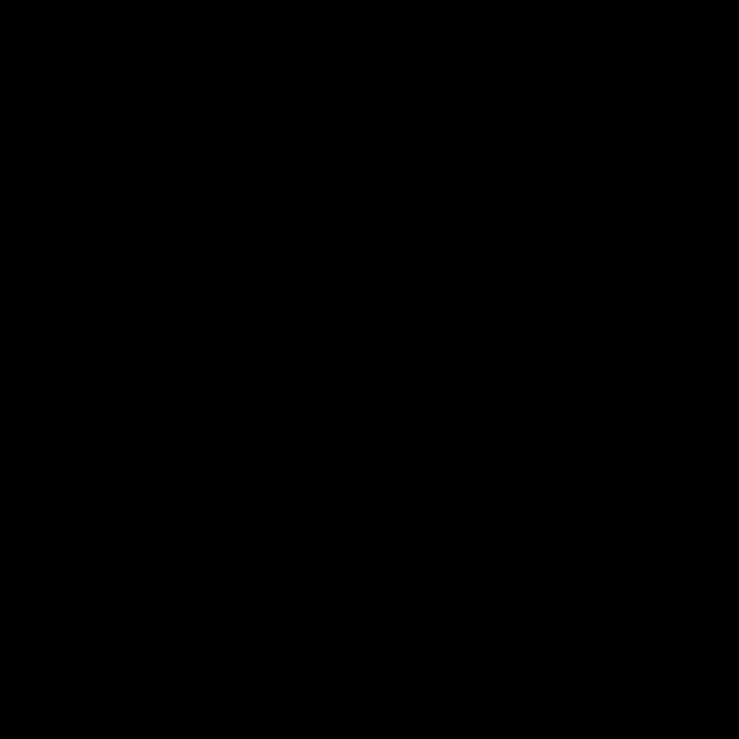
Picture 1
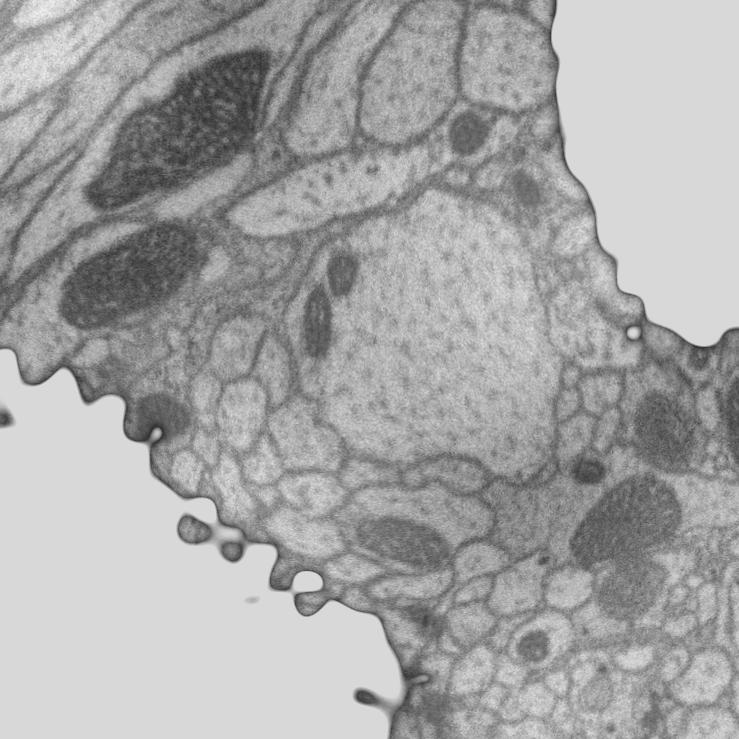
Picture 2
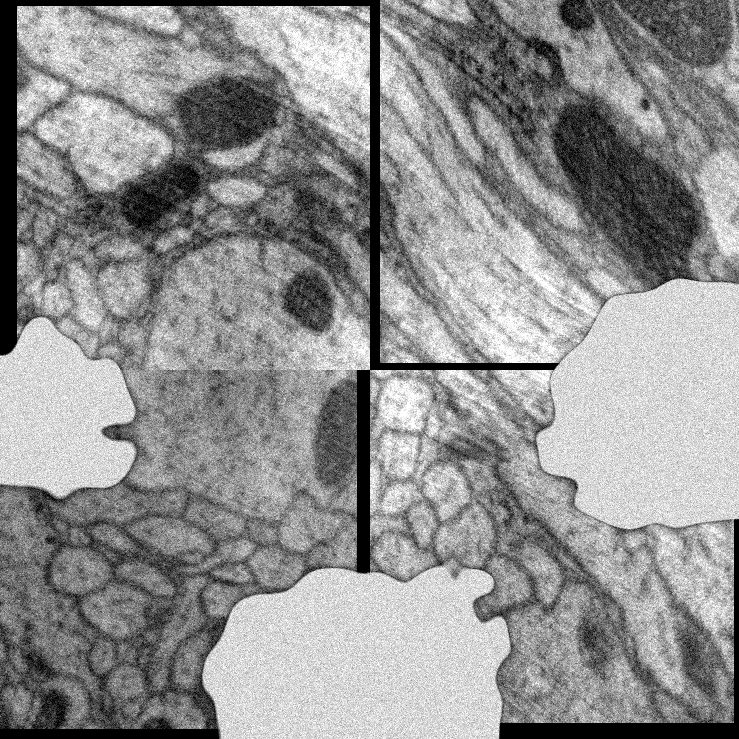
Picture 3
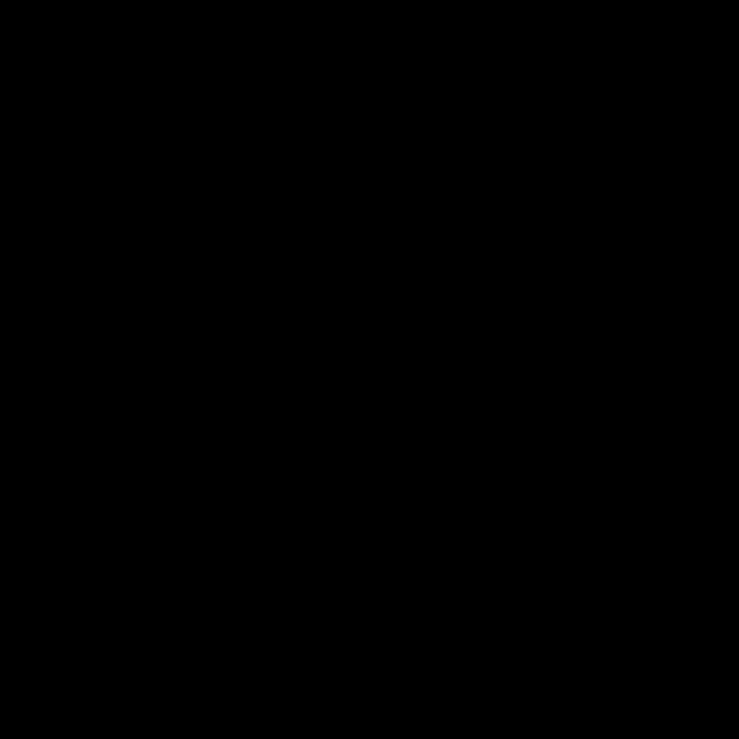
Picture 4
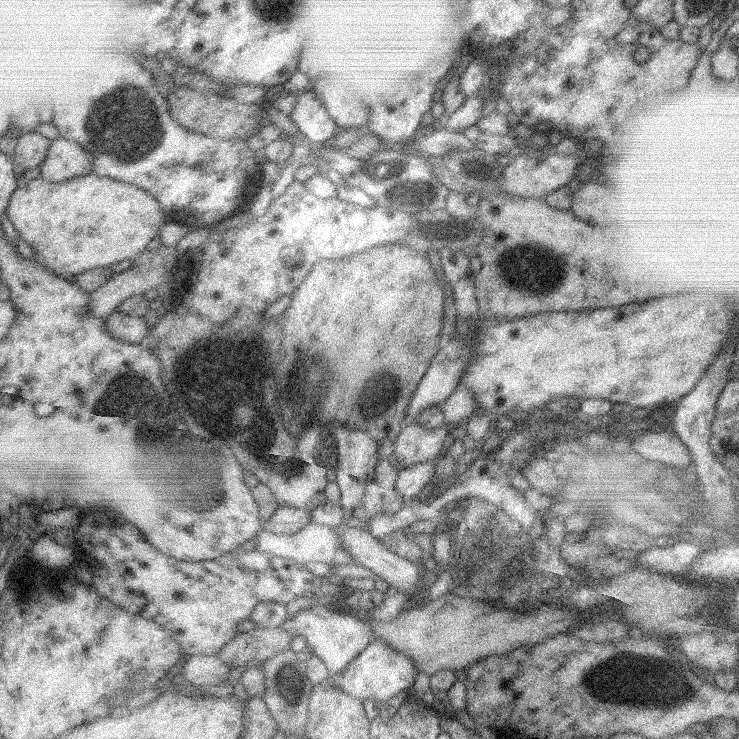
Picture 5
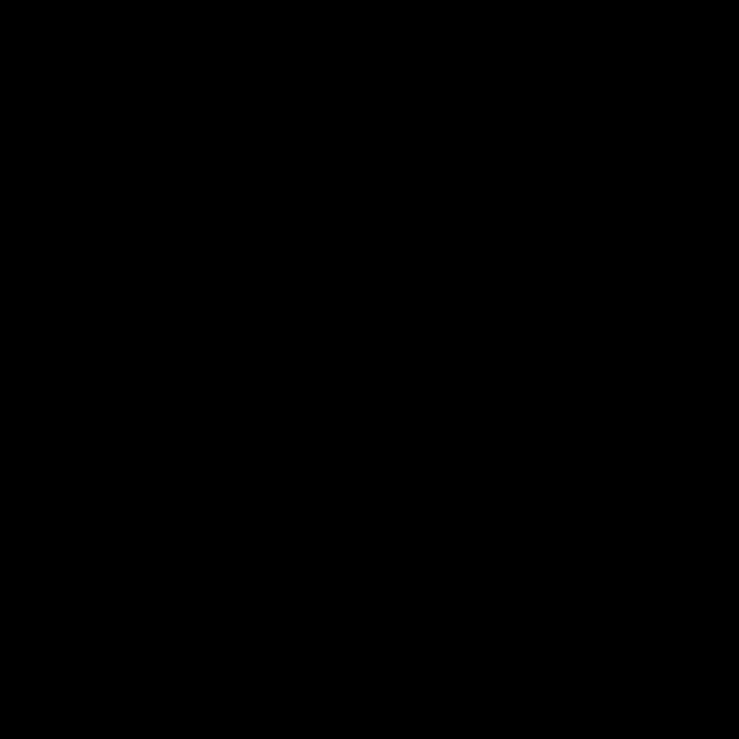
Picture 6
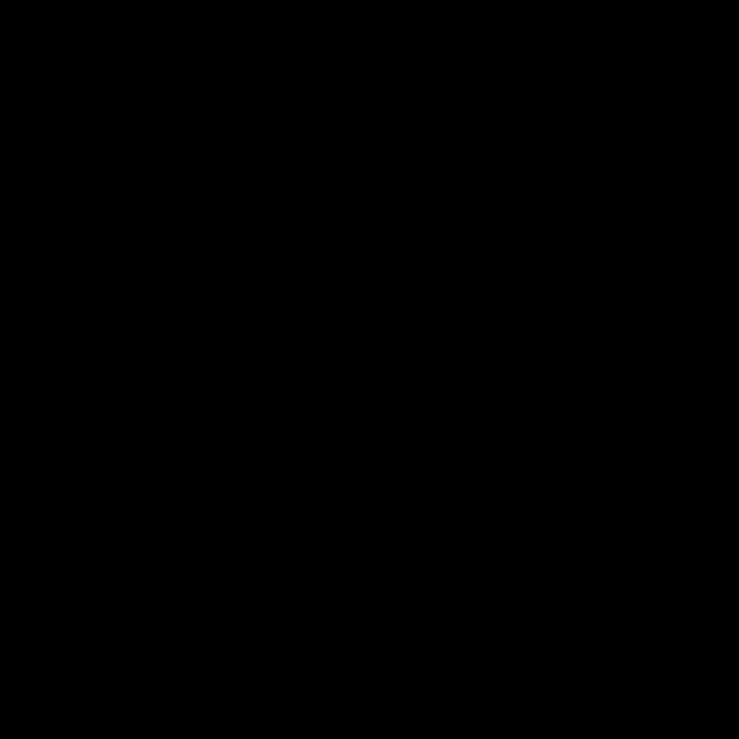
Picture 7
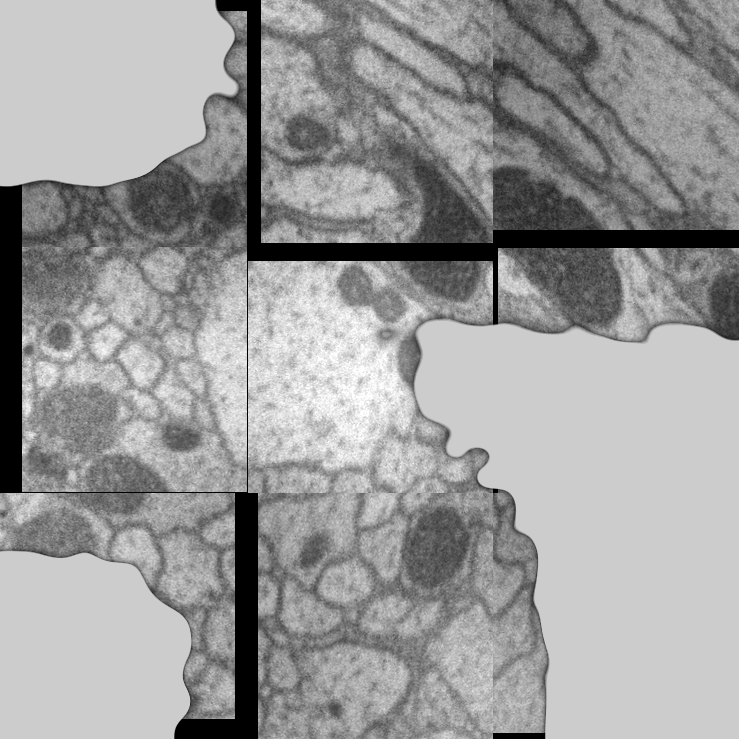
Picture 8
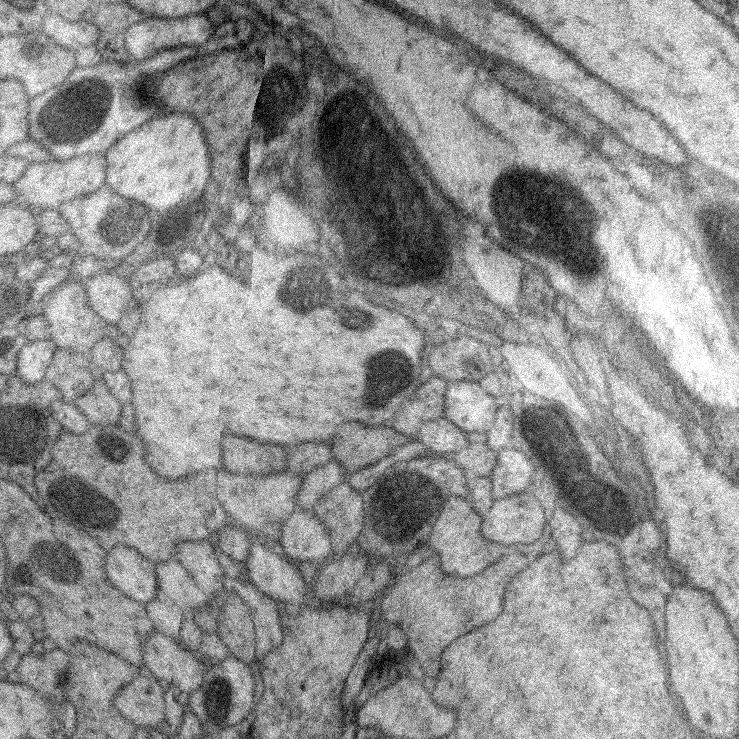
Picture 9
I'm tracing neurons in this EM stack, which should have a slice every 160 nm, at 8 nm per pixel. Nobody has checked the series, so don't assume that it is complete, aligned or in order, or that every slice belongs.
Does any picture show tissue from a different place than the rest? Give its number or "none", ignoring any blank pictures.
5

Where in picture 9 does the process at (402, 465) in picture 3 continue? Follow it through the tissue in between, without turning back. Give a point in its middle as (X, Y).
(442, 436)

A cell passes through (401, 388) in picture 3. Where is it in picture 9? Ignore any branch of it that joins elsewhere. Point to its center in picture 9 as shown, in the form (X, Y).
(471, 407)

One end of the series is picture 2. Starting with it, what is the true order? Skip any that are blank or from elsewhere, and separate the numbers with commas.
2, 8, 9, 3

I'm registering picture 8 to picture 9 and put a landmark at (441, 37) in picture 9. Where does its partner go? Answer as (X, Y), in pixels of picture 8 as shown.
(470, 83)

